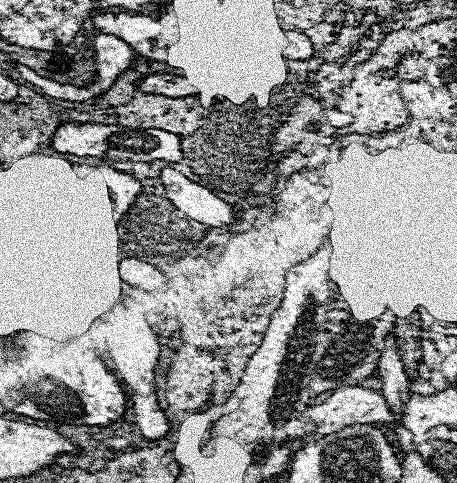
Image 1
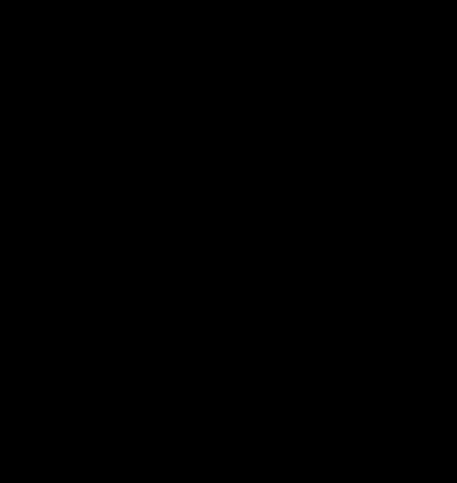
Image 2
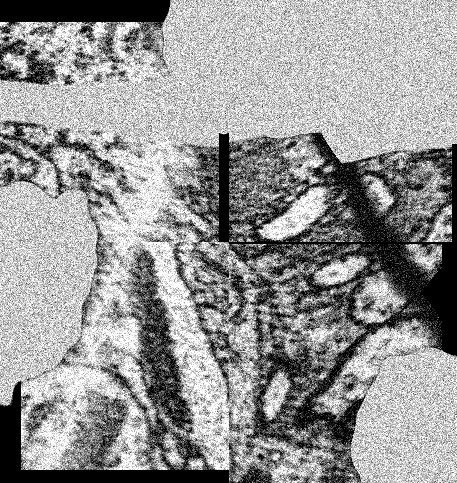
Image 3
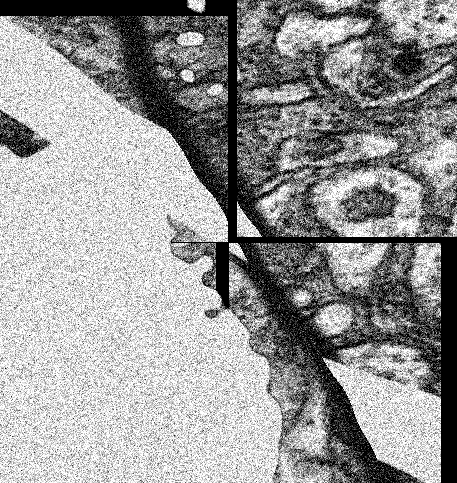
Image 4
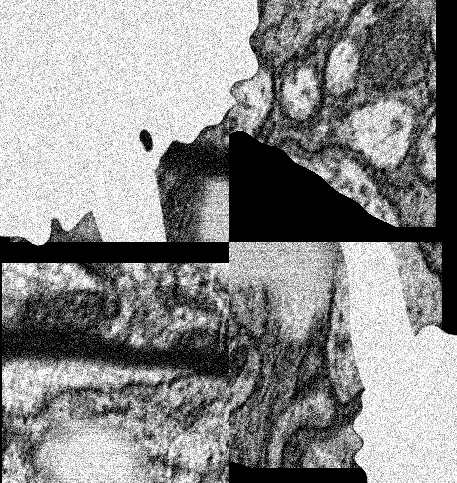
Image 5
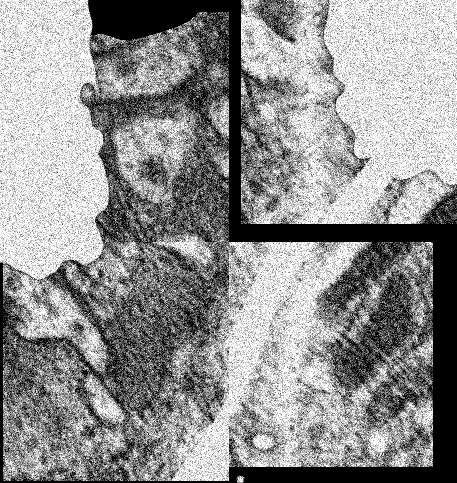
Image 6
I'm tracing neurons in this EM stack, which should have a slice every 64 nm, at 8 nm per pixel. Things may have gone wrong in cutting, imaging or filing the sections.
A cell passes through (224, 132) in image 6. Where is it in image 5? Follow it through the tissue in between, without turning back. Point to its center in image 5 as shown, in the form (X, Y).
(300, 98)

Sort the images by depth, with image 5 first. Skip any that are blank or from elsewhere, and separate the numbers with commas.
5, 3, 6, 1, 4

